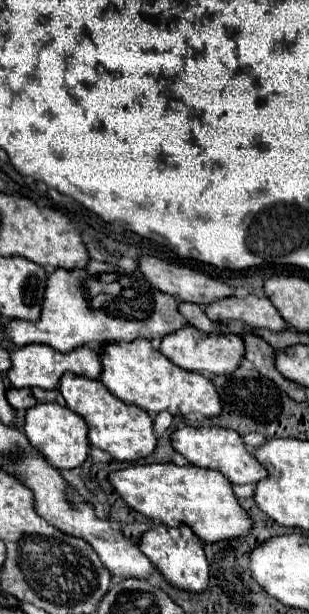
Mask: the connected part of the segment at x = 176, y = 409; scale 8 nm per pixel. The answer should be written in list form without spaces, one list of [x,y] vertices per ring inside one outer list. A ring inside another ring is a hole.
[[[134,339],[130,343],[110,343],[102,347],[102,383],[120,401],[136,405],[148,413],[168,411],[170,415],[188,415],[200,411],[206,417],[218,417],[222,403],[214,383],[202,373],[192,373],[170,363],[148,339]]]

